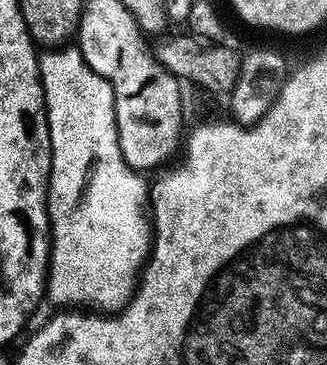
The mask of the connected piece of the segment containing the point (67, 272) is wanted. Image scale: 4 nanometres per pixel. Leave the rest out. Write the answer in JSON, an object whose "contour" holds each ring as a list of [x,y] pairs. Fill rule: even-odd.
{"contour":[[[65,45],[59,49],[48,49],[39,56],[40,84],[44,90],[44,104],[48,114],[50,129],[50,145],[52,146],[52,172],[48,178],[48,226],[50,228],[50,250],[48,253],[48,277],[46,280],[47,302],[57,303],[60,309],[91,309],[96,313],[119,313],[127,307],[132,296],[137,294],[138,280],[146,267],[146,260],[154,246],[154,223],[144,212],[150,203],[150,187],[139,170],[131,167],[122,157],[122,149],[118,145],[118,125],[116,124],[116,106],[114,105],[114,89],[110,81],[98,77],[90,65],[82,57],[79,46]]]}

